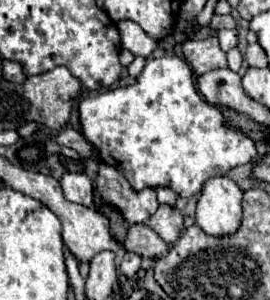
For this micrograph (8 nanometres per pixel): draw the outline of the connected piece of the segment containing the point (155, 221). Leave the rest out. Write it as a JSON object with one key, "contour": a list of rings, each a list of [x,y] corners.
{"contour":[[[160,205],[158,211],[148,219],[146,223],[152,231],[160,235],[160,239],[168,245],[172,245],[182,229],[182,215],[178,209],[172,209],[168,205]]]}

